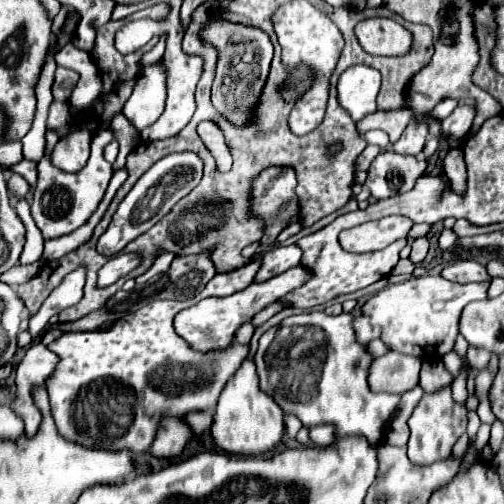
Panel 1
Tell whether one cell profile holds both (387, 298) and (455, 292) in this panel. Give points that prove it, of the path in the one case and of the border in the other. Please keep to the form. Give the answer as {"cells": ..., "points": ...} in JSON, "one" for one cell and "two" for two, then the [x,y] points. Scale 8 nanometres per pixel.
{"cells":"one","points":[[423,299]]}

